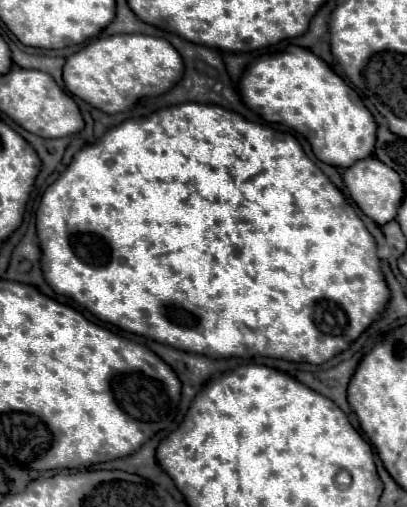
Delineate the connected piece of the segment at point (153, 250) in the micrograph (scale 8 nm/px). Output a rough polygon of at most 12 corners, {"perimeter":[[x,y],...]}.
{"perimeter":[[127,119],[37,209],[119,329],[313,365],[391,297],[289,133]]}

